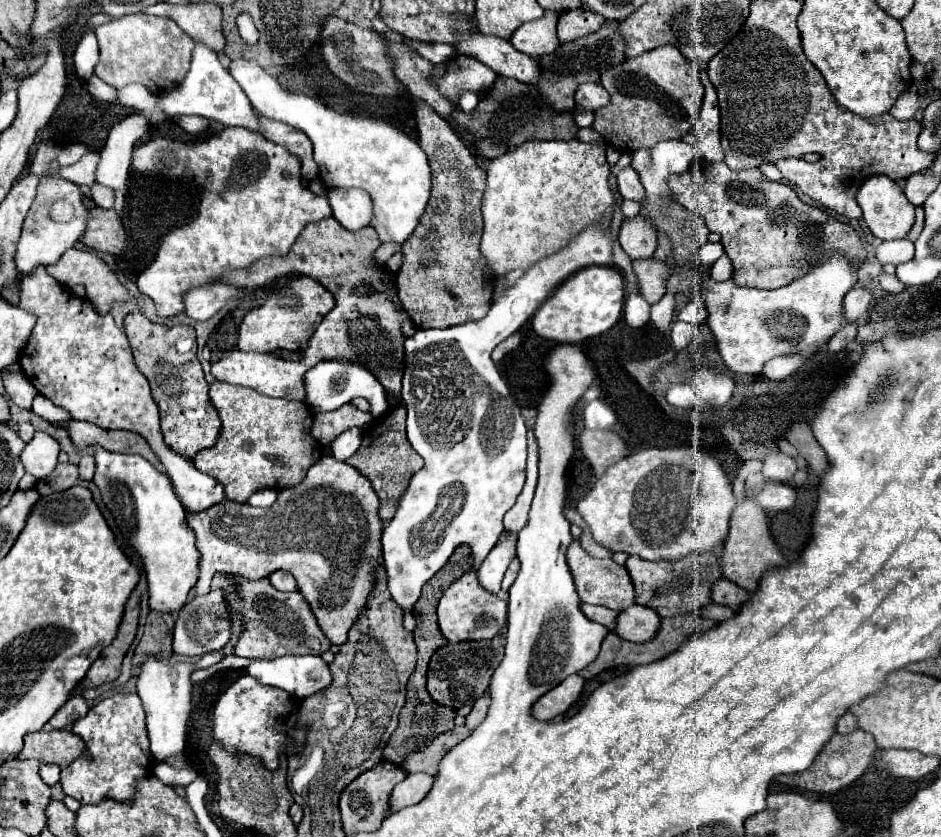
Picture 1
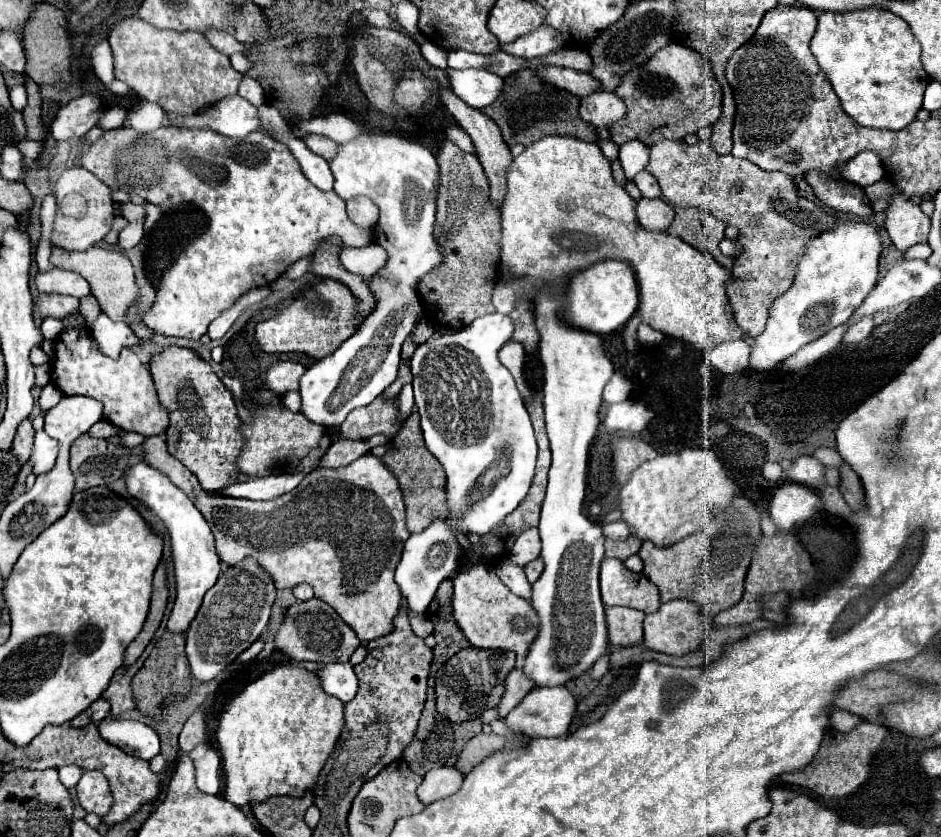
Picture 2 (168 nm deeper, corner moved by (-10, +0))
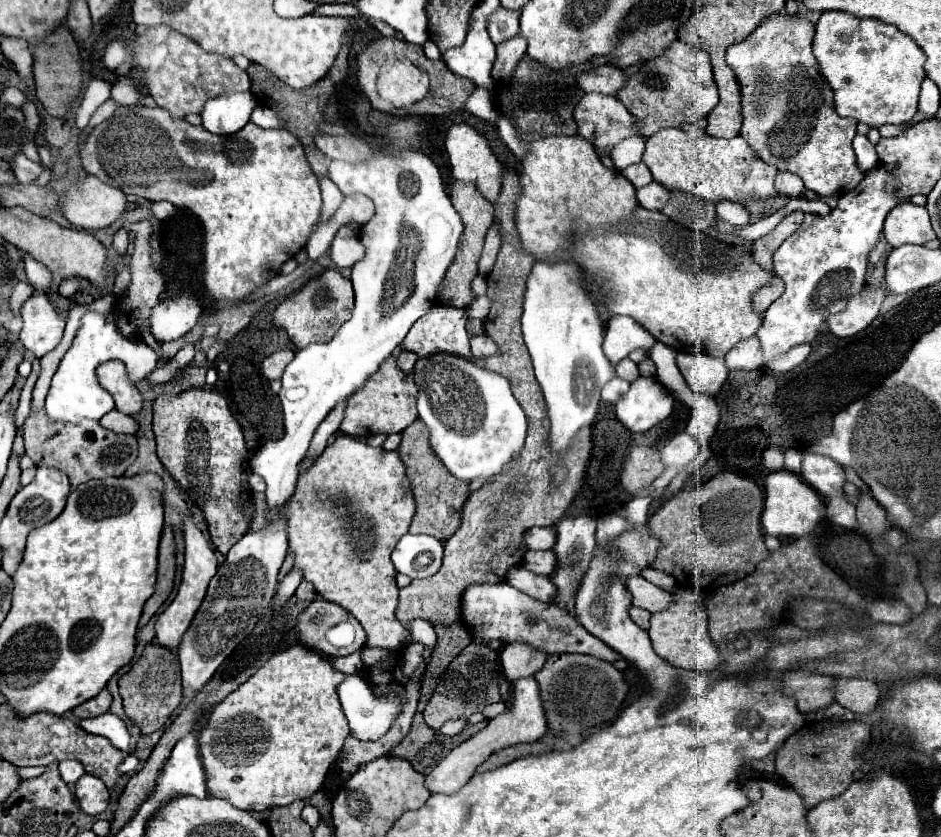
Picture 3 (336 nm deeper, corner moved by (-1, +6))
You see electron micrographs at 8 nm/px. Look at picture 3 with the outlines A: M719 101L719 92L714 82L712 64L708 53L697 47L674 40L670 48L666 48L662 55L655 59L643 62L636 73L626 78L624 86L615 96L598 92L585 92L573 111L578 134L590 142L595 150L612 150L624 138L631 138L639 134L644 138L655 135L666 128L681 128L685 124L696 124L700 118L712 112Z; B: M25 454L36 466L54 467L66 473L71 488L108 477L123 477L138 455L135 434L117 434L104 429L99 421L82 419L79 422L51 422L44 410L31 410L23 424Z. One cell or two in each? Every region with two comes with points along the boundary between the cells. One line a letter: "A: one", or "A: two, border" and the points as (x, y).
A: two, border (615, 95), (634, 117), (634, 127), (637, 133)
B: one

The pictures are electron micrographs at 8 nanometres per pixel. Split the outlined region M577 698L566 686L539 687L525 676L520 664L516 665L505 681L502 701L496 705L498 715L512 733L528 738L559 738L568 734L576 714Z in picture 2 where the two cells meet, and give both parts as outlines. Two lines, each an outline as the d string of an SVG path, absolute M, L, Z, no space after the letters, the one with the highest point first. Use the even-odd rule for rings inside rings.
M520 664L516 665L505 681L505 692L502 701L496 705L500 718L507 717L508 713L515 709L525 695L536 687L534 681L525 676Z
M536 686L503 720L512 733L524 735L524 737L564 738L568 734L569 725L576 714L577 705L577 698L566 686Z

